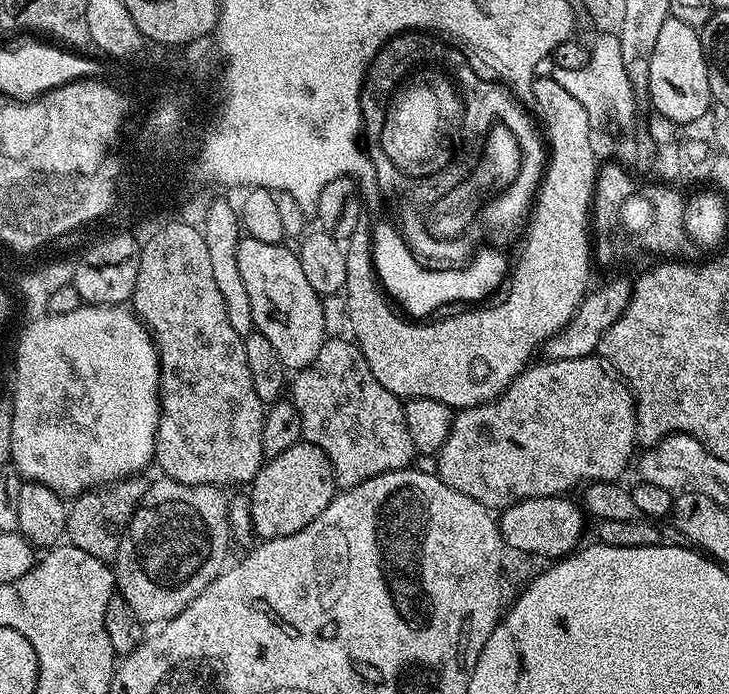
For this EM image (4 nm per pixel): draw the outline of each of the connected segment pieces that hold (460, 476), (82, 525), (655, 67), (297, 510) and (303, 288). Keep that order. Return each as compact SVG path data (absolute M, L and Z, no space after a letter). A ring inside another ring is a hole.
M595 355L574 358L573 360L548 360L543 363L536 362L525 368L512 381L512 385L495 400L489 400L487 404L479 404L473 408L461 408L453 415L450 438L446 438L442 450L437 455L439 478L443 484L474 498L489 510L503 510L509 508L511 504L517 504L530 498L563 496L571 493L571 488L578 487L577 489L579 489L581 486L587 486L597 480L619 481L621 479L620 475L627 470L628 463L632 460L632 447L637 447L638 444L636 438L636 401L631 388L628 387L627 383L617 379Z
M139 475L129 476L127 480L115 480L102 488L94 488L84 492L71 501L68 510L67 539L78 550L86 550L86 554L94 554L94 558L105 562L115 561L118 546L132 521L132 515L144 504L144 495L148 492L149 481Z
M673 18L662 22L662 30L648 59L646 95L652 99L655 111L672 120L677 126L694 122L694 118L709 115L708 104L713 103L712 91L708 81L704 47L697 29Z
M301 442L290 446L290 450L271 457L267 462L260 465L260 472L253 478L250 485L252 494L247 497L250 514L253 516L253 530L261 541L273 540L274 538L286 538L314 522L330 506L330 502L337 496L336 475L332 469L332 463L328 455L318 446Z
M245 235L237 246L236 258L250 297L255 331L265 335L274 346L285 369L299 370L314 362L314 354L324 344L324 308L320 305L321 295L305 277L299 255L284 247L283 243L263 244Z

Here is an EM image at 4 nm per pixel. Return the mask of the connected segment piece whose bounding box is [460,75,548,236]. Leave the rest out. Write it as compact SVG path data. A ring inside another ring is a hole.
M474 75L465 77L460 82L462 88L472 89L470 98L468 97L465 101L463 126L460 131L461 139L464 140L468 137L468 132L472 132L472 124L476 124L476 128L480 128L480 137L485 137L495 123L501 123L506 124L516 140L519 141L520 166L514 182L503 189L501 194L495 195L490 201L487 201L480 211L483 228L492 236L504 236L515 231L527 219L539 186L543 181L548 152L541 135L539 138L531 118L526 114L527 109L522 107L503 87L501 87L502 89L490 88L488 90L482 88L480 78ZM504 208L512 208L512 220L508 220L508 216L500 216L500 212L504 212Z

